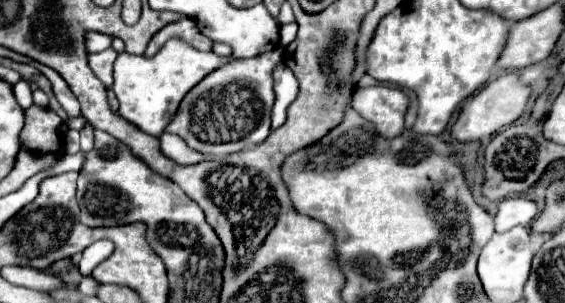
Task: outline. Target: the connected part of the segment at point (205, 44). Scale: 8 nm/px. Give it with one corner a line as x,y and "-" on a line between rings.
181,18
181,20
175,20
175,22
171,22
171,24
167,24
165,28
161,28
161,30
151,38
151,42
149,42
147,50
145,50
145,56
147,56
147,58
155,56
157,50
163,46
163,42
167,42
169,38
181,38
181,40
189,42
193,48
203,50
203,52
213,50
213,42
197,30
195,22
189,20
189,18

